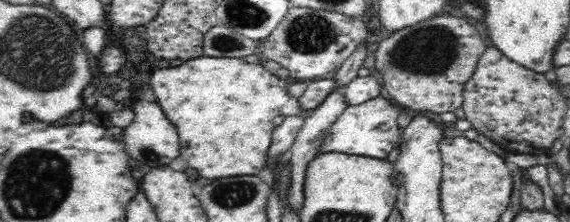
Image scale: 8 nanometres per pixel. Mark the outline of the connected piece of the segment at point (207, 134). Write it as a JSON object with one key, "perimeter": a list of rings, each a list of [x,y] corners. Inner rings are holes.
{"perimeter":[[[235,57],[194,58],[177,68],[157,69],[150,77],[156,102],[175,124],[181,142],[181,158],[195,168],[199,176],[215,180],[232,176],[253,176],[268,165],[267,152],[271,146],[273,118],[301,115],[307,118],[313,110],[304,110],[299,99],[290,96],[286,80],[279,79],[259,64],[247,63]]]}

